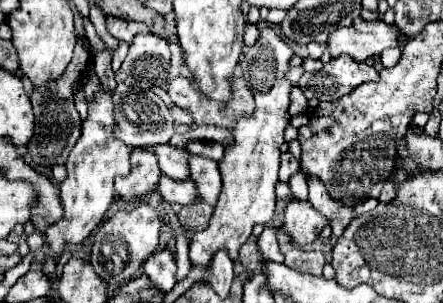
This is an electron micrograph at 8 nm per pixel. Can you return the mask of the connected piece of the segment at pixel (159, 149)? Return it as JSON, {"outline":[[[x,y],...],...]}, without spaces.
{"outline":[[[154,146],[152,148],[158,154],[158,162],[160,162],[160,170],[162,174],[170,176],[170,178],[178,178],[178,180],[186,180],[190,178],[190,152],[186,146],[178,148],[178,146]]]}

